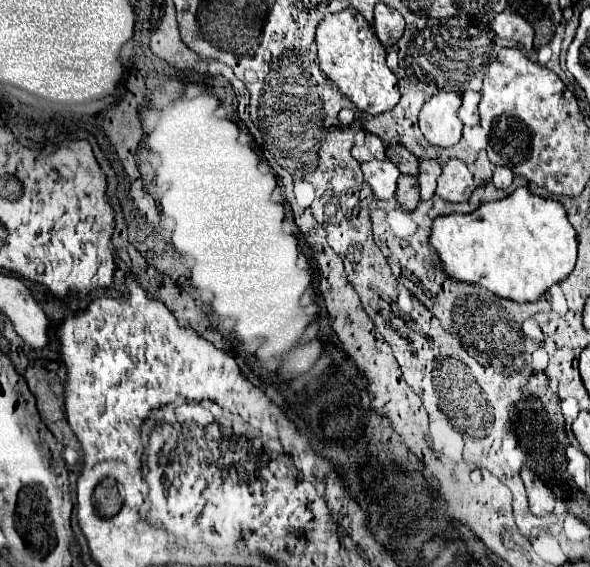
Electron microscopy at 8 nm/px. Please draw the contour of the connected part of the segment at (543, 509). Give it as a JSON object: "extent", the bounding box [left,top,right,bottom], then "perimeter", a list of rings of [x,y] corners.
{"extent":[522,472,556,516],"perimeter":[[[532,472],[522,474],[522,480],[524,480],[526,492],[528,492],[530,510],[532,510],[536,516],[546,516],[548,512],[552,512],[552,510],[554,510],[554,504],[556,504],[556,498],[554,498],[552,492],[544,486],[544,482],[542,482],[540,478],[534,478]]]}

